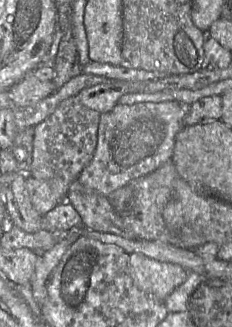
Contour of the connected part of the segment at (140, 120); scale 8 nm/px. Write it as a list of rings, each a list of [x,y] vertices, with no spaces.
[[[179,101],[133,105],[118,103],[110,112],[101,113],[97,147],[92,161],[78,177],[80,183],[87,189],[108,196],[172,161],[175,138],[184,128],[183,119],[190,105]]]

